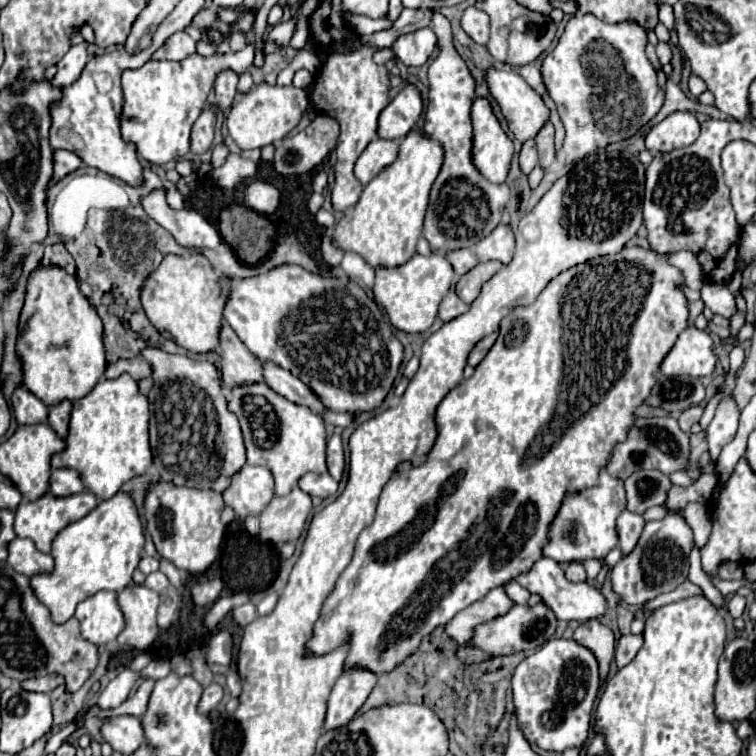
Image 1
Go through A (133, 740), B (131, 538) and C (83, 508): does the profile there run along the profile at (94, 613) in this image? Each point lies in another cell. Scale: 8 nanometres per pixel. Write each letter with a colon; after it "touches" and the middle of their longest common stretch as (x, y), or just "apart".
A: apart
B: touches (91, 596)
C: apart

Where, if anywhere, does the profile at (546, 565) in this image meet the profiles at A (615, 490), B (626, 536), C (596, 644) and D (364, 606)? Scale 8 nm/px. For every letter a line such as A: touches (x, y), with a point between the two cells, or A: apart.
A: touches (553, 560)
B: apart
C: touches (589, 619)
D: touches (529, 569)

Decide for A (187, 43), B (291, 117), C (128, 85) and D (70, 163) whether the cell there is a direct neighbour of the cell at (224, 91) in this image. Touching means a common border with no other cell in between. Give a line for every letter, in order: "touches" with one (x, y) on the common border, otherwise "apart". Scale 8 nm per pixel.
A: apart
B: touches (233, 99)
C: touches (221, 71)
D: apart

